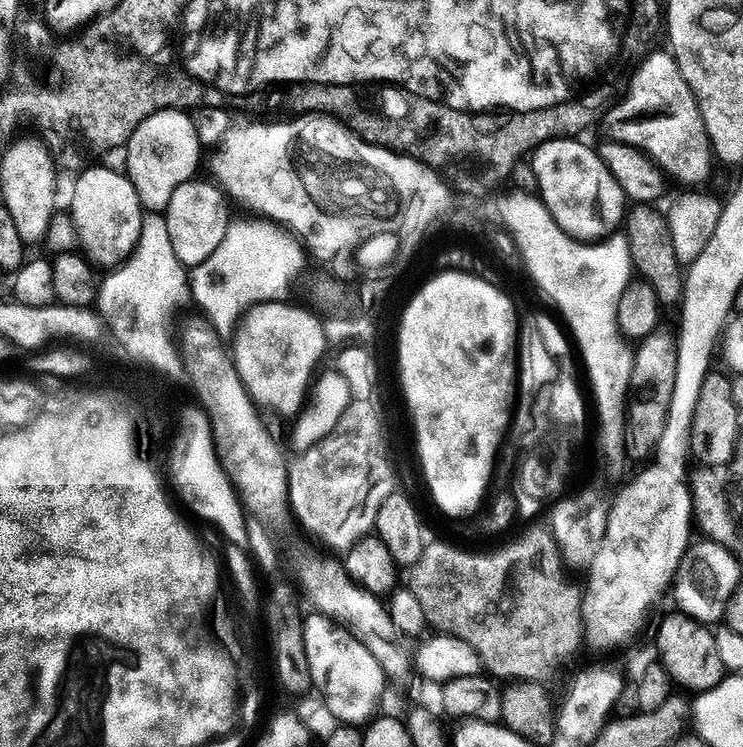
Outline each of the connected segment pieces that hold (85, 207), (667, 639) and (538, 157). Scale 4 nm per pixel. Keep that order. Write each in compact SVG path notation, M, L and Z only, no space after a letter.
M88 168L81 176L74 179L74 196L70 200L70 215L72 224L76 227L76 243L79 251L93 265L104 270L112 270L124 263L134 250L138 242L138 234L142 230L142 218L146 215L145 209L140 207L140 199L134 186L128 181L123 171L115 172L112 168Z
M672 610L669 616L660 620L656 628L656 648L660 651L659 663L664 665L673 685L689 688L692 694L699 694L718 686L726 670L722 658L718 658L718 649L714 646L713 629L679 610Z
M569 138L566 140L547 140L540 144L531 153L530 163L537 175L537 188L539 198L544 201L554 222L566 232L566 234L576 240L585 242L597 242L605 237L613 235L616 228L625 223L626 220L626 197L622 186L610 174L610 170L602 162L599 151L595 147L583 144L583 139Z

